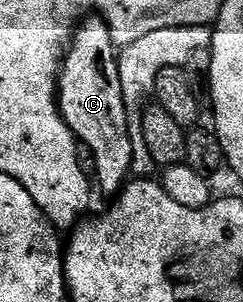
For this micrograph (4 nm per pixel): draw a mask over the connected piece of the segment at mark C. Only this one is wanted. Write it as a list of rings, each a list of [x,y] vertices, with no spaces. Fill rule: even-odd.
[[[88,16],[75,27],[72,41],[64,56],[64,65],[60,67],[58,101],[65,124],[83,145],[84,142],[88,145],[88,150],[96,161],[97,179],[95,178],[95,181],[98,186],[100,181],[101,188],[109,196],[119,194],[132,174],[132,141],[126,116],[126,104],[122,100],[122,80],[118,80],[118,50],[103,18]]]

